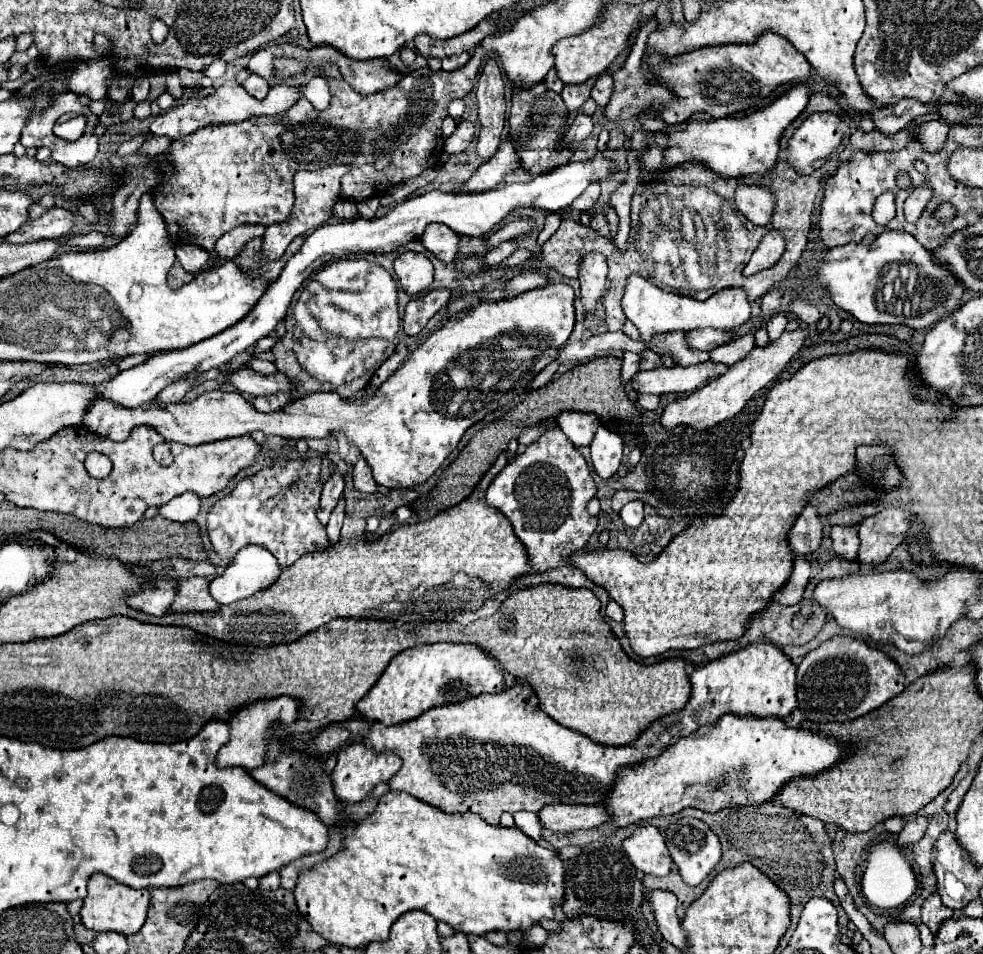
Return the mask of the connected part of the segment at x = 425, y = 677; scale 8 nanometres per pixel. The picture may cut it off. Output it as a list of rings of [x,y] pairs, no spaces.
[[[424,644],[414,646],[392,658],[380,680],[358,702],[356,712],[368,722],[402,724],[418,718],[430,708],[460,702],[468,696],[498,694],[506,688],[496,658],[472,644]]]

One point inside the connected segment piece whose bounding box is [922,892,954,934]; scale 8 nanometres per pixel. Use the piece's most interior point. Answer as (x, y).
(934, 912)

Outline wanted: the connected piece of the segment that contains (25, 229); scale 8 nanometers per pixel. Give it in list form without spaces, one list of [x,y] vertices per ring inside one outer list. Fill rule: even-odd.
[[[50,208],[38,220],[28,220],[20,230],[14,230],[4,238],[10,244],[28,244],[38,240],[58,240],[70,232],[70,212],[64,208]]]

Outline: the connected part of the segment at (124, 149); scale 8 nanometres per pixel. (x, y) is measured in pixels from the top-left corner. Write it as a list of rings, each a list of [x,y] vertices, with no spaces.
[[[139,134],[134,136],[130,140],[123,142],[117,152],[118,155],[120,157],[124,157],[130,153],[137,152],[142,147],[142,144],[147,141],[148,138],[149,135]]]

